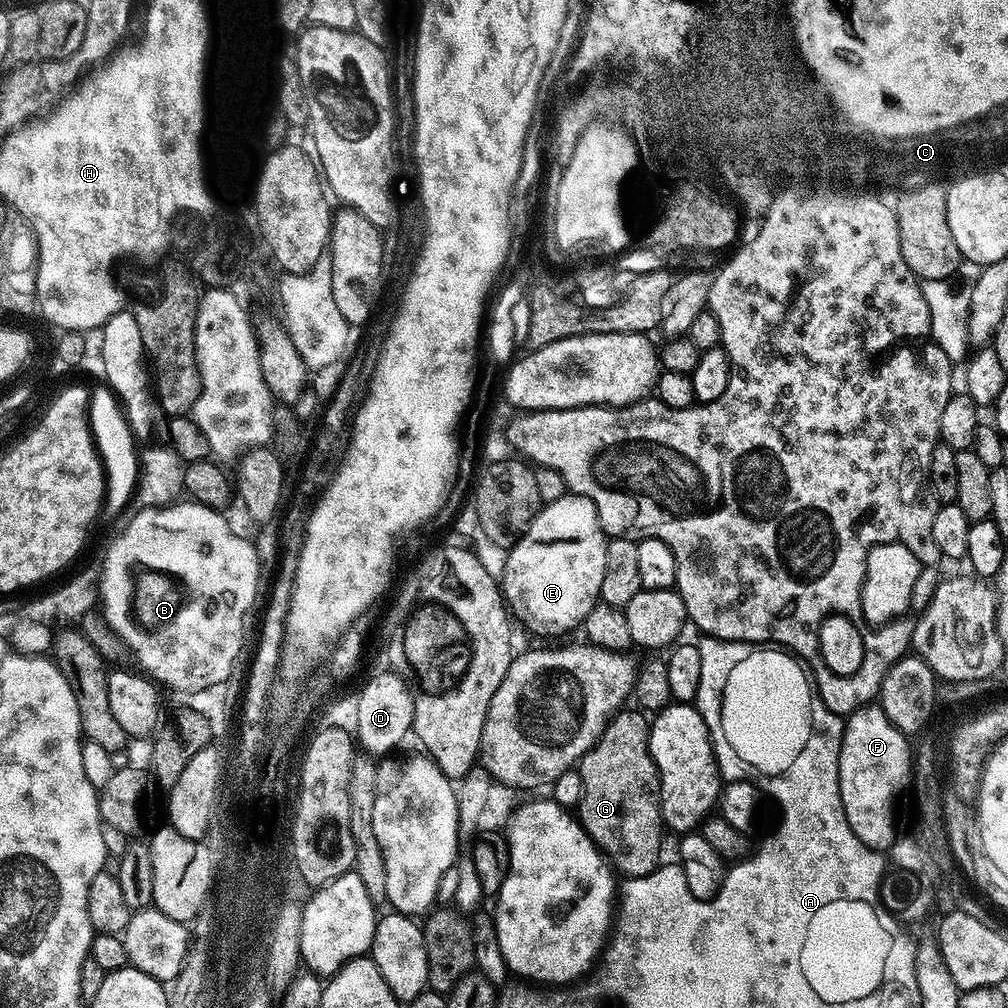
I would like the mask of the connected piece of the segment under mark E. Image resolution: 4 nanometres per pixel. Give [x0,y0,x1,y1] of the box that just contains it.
[498,494,609,629]

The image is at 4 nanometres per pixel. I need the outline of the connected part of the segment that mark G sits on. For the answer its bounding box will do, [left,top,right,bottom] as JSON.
[578,710,661,877]

